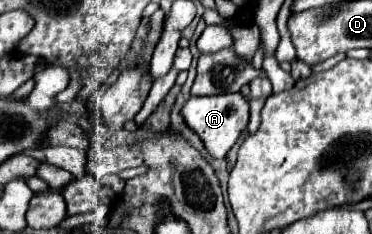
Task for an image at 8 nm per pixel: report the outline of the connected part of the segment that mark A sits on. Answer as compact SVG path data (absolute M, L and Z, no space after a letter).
M223 93L223 95L209 95L209 97L189 97L189 101L181 109L181 117L191 131L199 135L207 153L215 159L223 159L229 149L239 139L241 131L247 127L249 121L249 101L241 93Z

